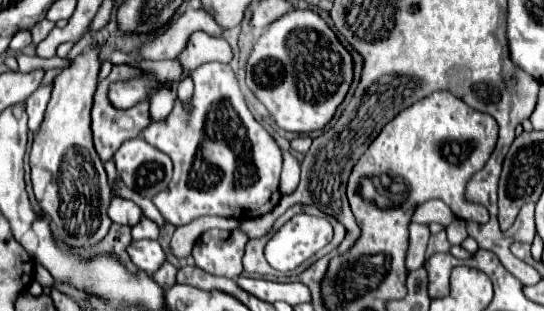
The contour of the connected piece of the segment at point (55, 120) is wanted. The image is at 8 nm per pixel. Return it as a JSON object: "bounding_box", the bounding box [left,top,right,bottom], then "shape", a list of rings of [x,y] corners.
{"bounding_box":[31,48,111,248],"shape":[[[91,48],[87,54],[79,54],[69,68],[65,68],[55,80],[53,80],[53,92],[51,100],[45,112],[45,120],[35,134],[33,148],[31,148],[31,182],[35,190],[35,198],[41,206],[41,210],[53,220],[55,236],[73,248],[91,248],[97,244],[111,226],[111,218],[107,216],[107,208],[111,202],[111,186],[107,182],[107,174],[103,168],[103,162],[93,146],[93,134],[91,134],[91,106],[93,106],[93,94],[97,86],[97,74],[99,74],[99,60],[97,60],[99,48]]]}

